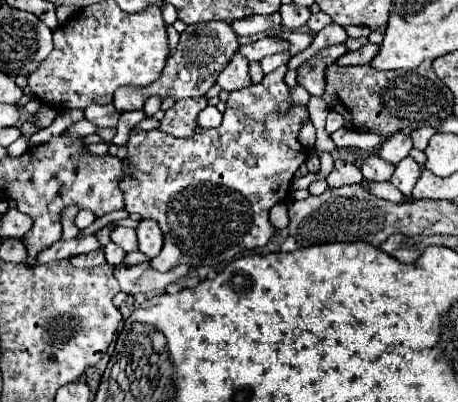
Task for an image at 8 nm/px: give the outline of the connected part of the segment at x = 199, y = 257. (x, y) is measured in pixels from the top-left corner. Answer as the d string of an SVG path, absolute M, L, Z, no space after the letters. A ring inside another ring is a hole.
M281 66L265 74L261 84L231 92L219 128L199 128L189 138L173 138L161 130L131 130L127 160L133 176L119 186L125 192L125 208L129 212L153 218L161 226L165 244L159 256L149 262L155 270L167 272L179 264L199 268L231 262L243 250L265 246L275 234L277 228L269 222L269 210L289 196L291 180L307 160L307 148L299 142L299 130L309 120L309 110L293 102L291 90L283 82L285 72L287 68ZM283 102L291 104L287 112L279 110Z

